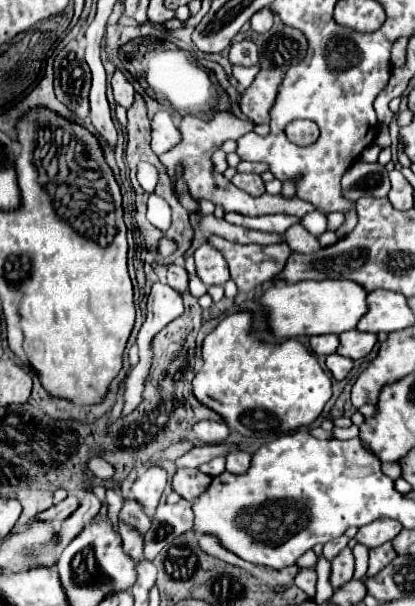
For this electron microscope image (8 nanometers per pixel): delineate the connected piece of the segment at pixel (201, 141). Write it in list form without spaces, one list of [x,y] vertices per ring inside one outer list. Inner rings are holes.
[[[213,114],[211,120],[201,120],[197,116],[183,116],[181,118],[181,124],[179,124],[179,130],[183,134],[183,140],[177,148],[173,148],[171,152],[159,156],[161,162],[167,166],[167,172],[171,178],[175,178],[175,168],[177,164],[183,164],[185,166],[185,172],[183,172],[183,178],[189,186],[189,192],[193,198],[207,198],[211,200],[213,204],[221,204],[225,208],[225,212],[239,212],[239,214],[247,214],[247,216],[261,216],[261,214],[277,214],[277,212],[287,212],[287,214],[293,214],[293,216],[299,216],[303,218],[305,214],[313,212],[313,206],[301,198],[291,198],[291,200],[285,200],[281,198],[281,194],[277,196],[271,196],[271,194],[263,194],[259,198],[253,198],[249,196],[247,192],[235,188],[235,184],[231,184],[229,180],[223,178],[223,174],[215,174],[213,172],[213,164],[211,164],[211,154],[219,148],[221,142],[225,142],[227,138],[241,138],[243,134],[251,132],[253,130],[253,122],[249,120],[241,120],[233,114]]]

